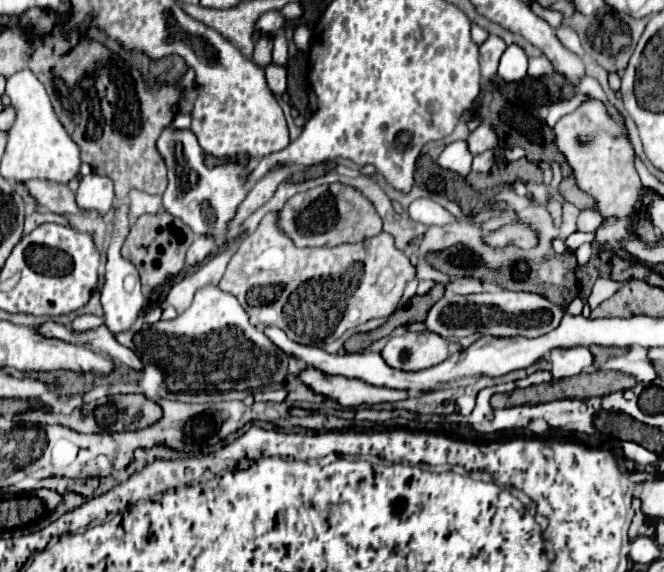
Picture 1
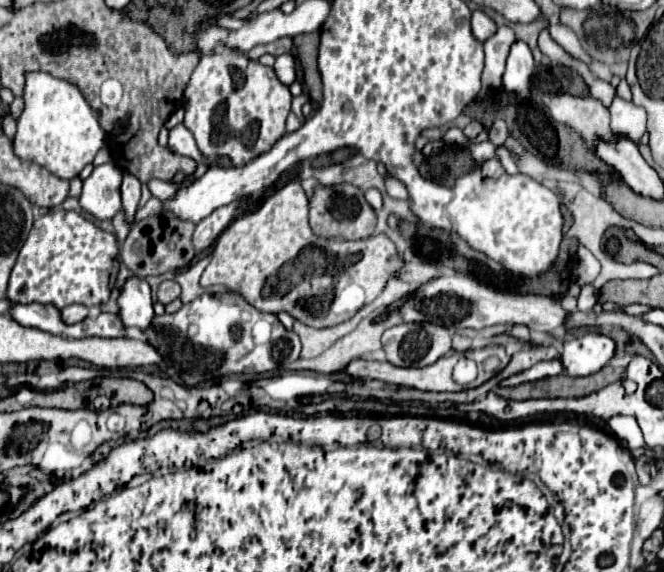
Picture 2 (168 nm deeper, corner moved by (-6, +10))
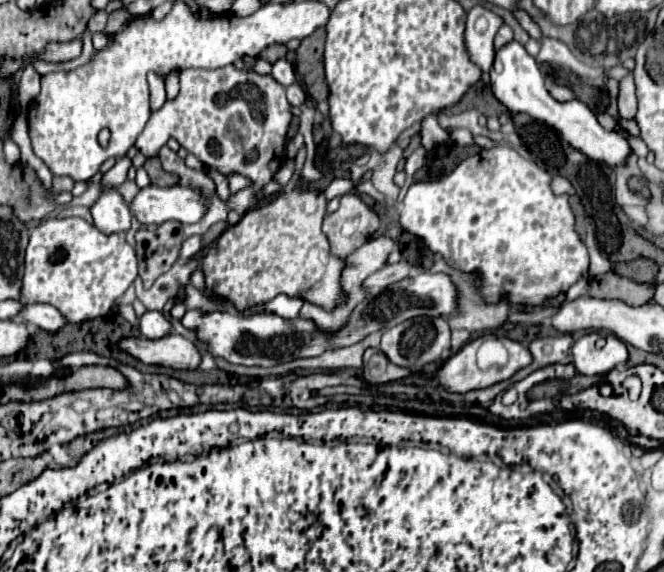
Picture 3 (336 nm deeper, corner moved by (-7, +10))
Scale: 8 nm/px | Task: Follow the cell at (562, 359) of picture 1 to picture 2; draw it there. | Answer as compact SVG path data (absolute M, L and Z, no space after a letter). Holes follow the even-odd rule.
M587 332L565 342L561 362L569 376L591 376L615 356L615 342L599 332Z

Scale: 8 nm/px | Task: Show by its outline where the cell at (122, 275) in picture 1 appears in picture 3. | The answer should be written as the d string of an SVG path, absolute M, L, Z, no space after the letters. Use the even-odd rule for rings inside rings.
M148 310L140 316L140 332L146 338L162 338L168 334L168 330L170 330L170 320L166 320L162 312Z

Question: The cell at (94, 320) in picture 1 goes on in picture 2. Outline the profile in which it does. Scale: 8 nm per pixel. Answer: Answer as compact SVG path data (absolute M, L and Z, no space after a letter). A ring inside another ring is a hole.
M73 304L73 306L65 306L63 310L59 310L61 312L61 320L65 322L65 324L77 324L77 322L81 322L85 316L87 316L87 306L77 306L77 304Z

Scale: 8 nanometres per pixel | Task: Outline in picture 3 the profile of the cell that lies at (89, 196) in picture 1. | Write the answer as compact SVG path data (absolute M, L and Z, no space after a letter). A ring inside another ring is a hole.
M120 158L108 172L102 176L102 192L98 200L92 204L90 212L94 218L94 226L102 232L126 232L130 228L130 208L124 202L122 194L118 192L118 186L126 180L130 158Z

